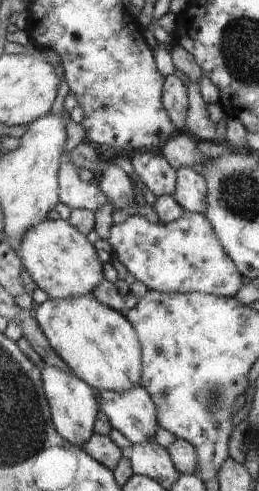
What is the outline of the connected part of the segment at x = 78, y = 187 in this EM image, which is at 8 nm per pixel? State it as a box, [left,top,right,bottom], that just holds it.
[57,158,108,212]

